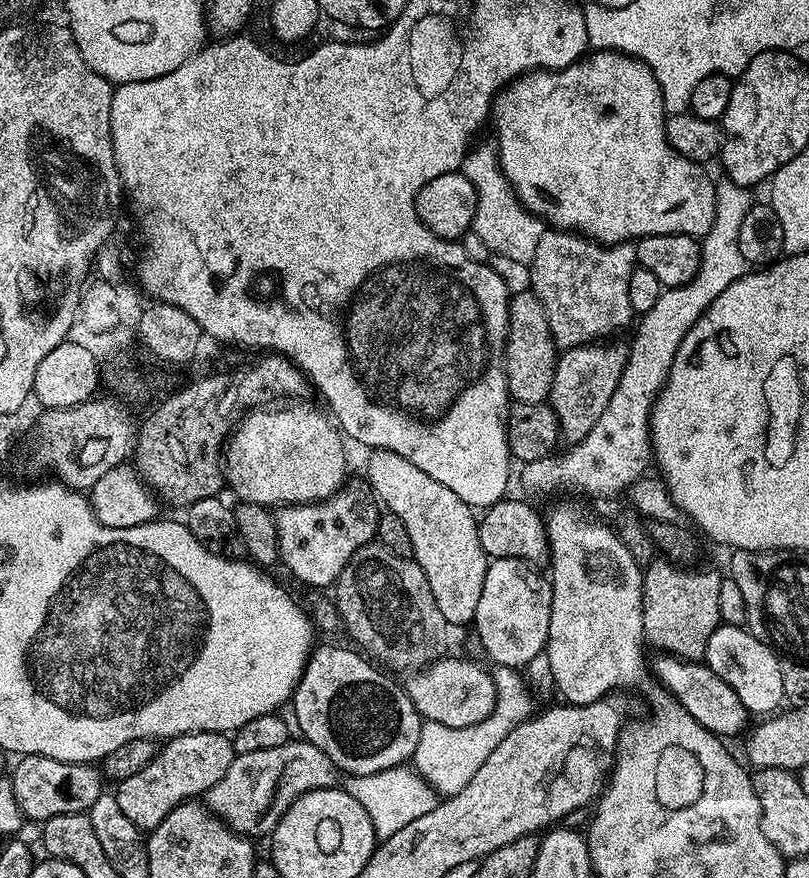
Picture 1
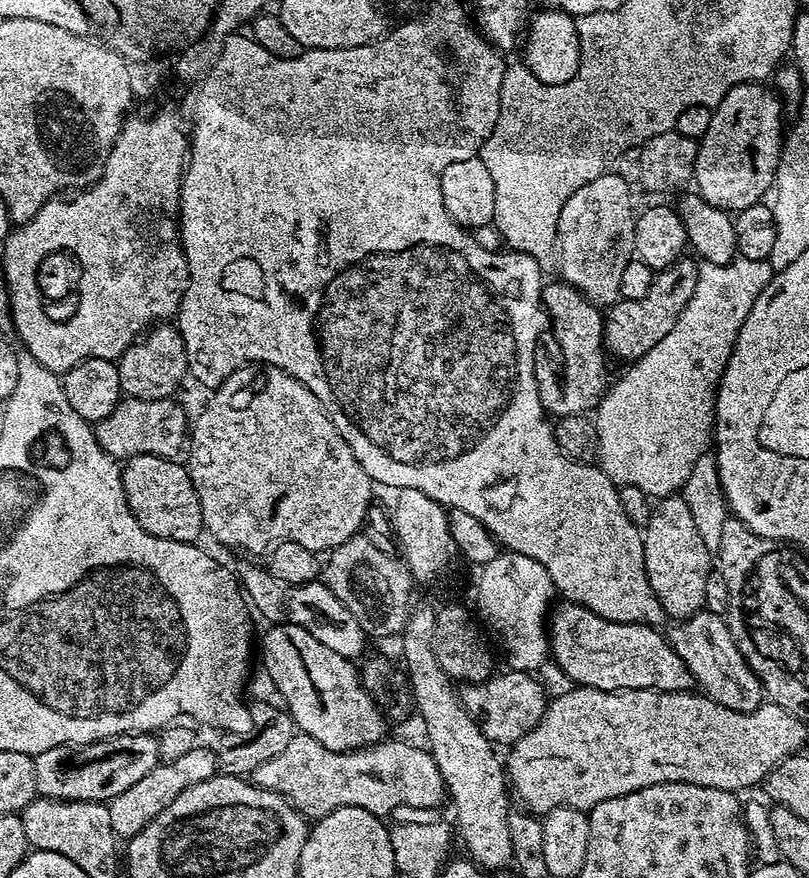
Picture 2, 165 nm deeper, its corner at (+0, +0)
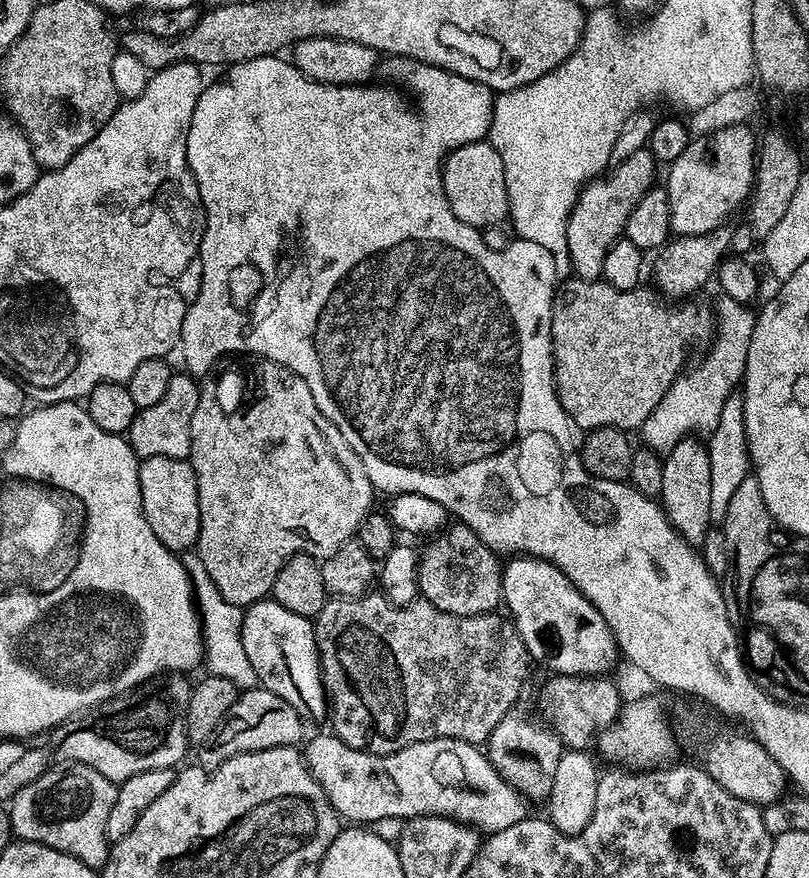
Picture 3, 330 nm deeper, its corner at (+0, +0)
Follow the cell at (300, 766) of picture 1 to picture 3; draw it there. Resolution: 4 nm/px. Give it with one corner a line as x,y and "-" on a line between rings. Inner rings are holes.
335,734
327,735
309,739
308,749
305,747
302,755
318,786
322,786
326,798
330,798
334,810
345,821
407,822
414,816
450,816
491,834
530,815
530,804
523,794
498,774
477,745
465,740
434,738
379,756
354,750
354,746
346,746

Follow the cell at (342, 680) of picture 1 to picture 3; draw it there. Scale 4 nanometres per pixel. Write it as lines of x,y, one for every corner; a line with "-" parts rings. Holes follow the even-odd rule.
271,598
250,604
243,611
241,640
259,683
278,694
278,698
286,698
286,702
309,721
320,720
323,716
325,719
326,693
320,676
320,655
316,653
313,621
302,614
293,614
286,610
286,606
278,606
278,602

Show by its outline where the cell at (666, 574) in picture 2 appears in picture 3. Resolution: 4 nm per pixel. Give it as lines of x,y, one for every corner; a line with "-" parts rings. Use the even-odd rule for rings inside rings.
688,436
663,457
662,490
658,503
668,515
668,521
687,544
698,546
713,527
710,514
710,458
703,439

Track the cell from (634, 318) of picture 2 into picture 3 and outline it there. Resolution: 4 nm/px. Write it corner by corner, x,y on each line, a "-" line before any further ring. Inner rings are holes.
725,222
719,224
707,234
694,234
693,236
676,236
669,239
663,248
655,253
656,261
651,261
651,283
655,285
661,296
680,302
685,298
692,298
696,291
707,280
711,281
716,275
716,269
729,255
732,247
733,225

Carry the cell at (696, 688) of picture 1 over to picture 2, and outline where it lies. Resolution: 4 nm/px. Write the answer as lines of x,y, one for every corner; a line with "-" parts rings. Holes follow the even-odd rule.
560,602
550,616
550,656
576,686
607,692
651,688
656,692
693,691
694,681
686,662
673,650
671,639
660,631
650,624
610,622
581,604

